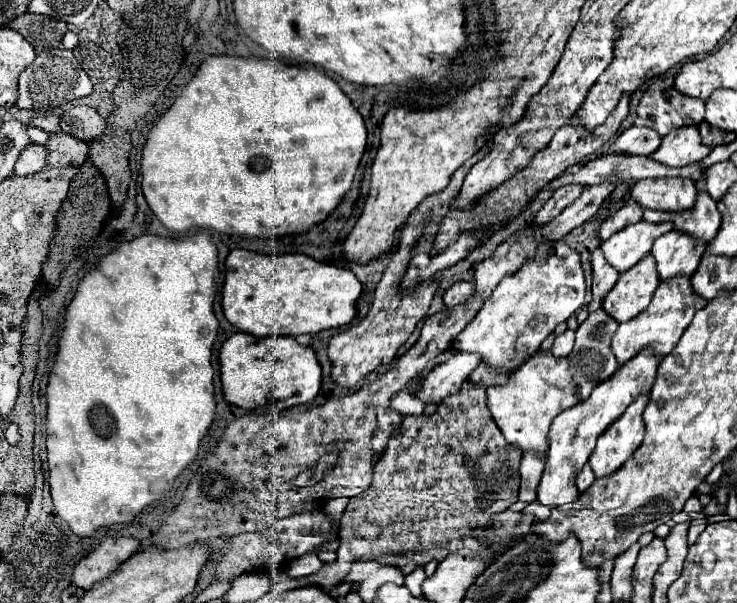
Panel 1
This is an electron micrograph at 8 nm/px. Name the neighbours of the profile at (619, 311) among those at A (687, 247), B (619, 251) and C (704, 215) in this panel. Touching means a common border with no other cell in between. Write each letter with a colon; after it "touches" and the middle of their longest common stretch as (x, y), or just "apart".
A: touches (656, 266)
B: touches (635, 264)
C: apart

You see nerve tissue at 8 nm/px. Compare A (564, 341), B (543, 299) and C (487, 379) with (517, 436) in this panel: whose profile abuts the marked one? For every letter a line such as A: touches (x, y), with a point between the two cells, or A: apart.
A: touches (557, 355)
B: touches (526, 359)
C: touches (501, 384)

